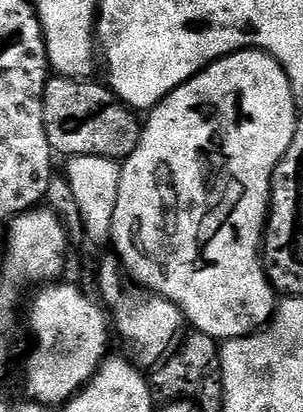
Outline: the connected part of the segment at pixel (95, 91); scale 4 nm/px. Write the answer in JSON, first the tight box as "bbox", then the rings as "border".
{"bbox":[43,76,142,162],"border":[[[50,76],[43,97],[43,123],[54,154],[70,157],[110,157],[122,162],[139,147],[142,118],[119,100],[108,84],[96,85],[93,79]]]}

